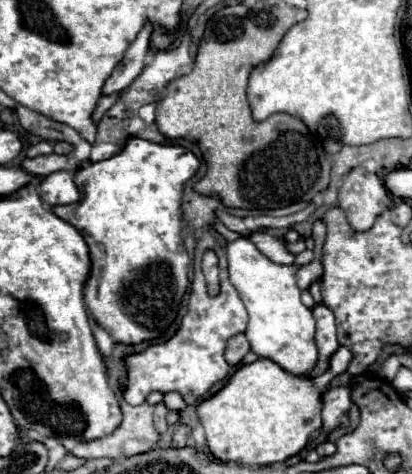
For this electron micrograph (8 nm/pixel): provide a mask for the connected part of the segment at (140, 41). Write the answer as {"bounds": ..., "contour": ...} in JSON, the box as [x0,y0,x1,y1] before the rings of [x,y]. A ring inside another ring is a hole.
{"bounds":[103,24,153,96],"contour":[[[145,24],[145,28],[137,34],[137,38],[131,42],[129,50],[125,52],[123,62],[113,70],[113,74],[103,84],[103,96],[123,92],[143,70],[145,56],[149,50],[149,36],[153,32],[151,24]]]}

